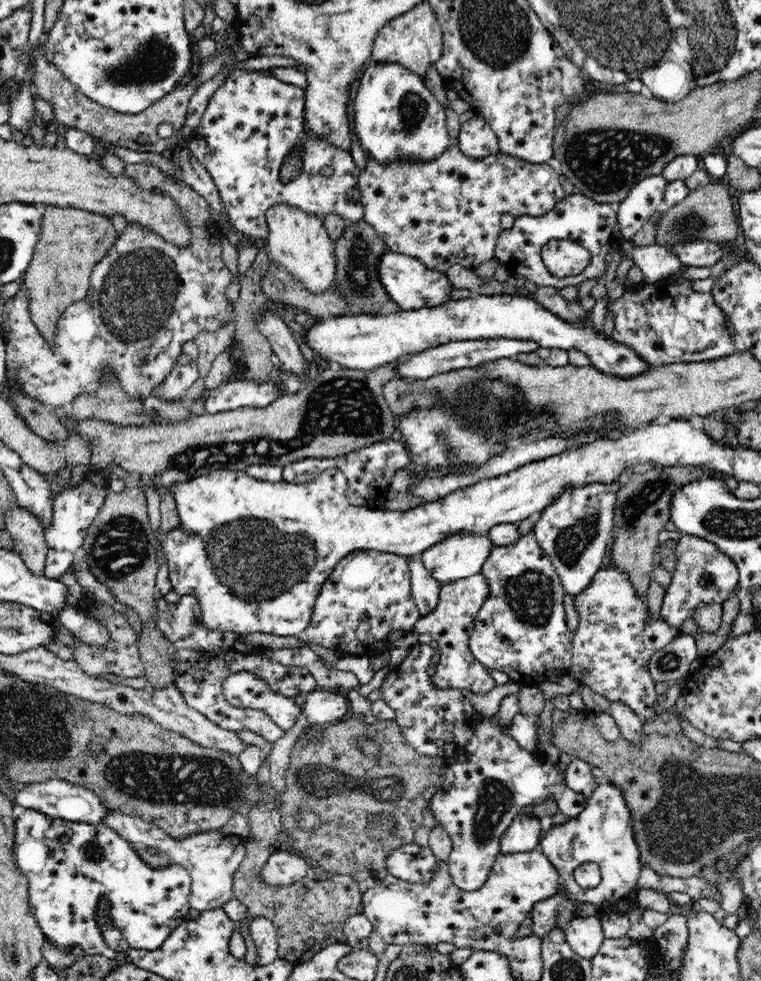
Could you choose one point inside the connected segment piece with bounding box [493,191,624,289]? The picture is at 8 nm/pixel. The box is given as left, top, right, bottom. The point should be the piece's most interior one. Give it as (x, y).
(594, 225)

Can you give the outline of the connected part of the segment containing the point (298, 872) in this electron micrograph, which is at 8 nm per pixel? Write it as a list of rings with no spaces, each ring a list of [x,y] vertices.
[[[285,849],[270,850],[260,877],[268,887],[291,886],[305,878],[312,867],[313,863],[299,853],[292,855]]]

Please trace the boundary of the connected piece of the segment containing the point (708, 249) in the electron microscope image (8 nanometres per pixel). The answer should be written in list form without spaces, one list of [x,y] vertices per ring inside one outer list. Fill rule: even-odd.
[[[694,240],[694,242],[680,242],[670,248],[680,263],[686,266],[714,266],[724,252],[720,243],[708,242],[707,240]]]

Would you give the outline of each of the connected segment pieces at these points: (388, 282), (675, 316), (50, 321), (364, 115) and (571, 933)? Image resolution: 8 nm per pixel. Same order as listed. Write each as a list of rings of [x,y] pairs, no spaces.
[[[386,250],[380,257],[378,272],[380,282],[385,287],[387,294],[404,310],[440,306],[451,299],[450,292],[454,289],[445,273],[430,270],[418,258],[390,250]]]
[[[670,276],[655,283],[643,280],[638,286],[628,287],[620,298],[607,304],[607,313],[612,312],[614,316],[611,338],[616,343],[632,347],[652,368],[674,363],[708,362],[734,354],[734,333],[726,326],[722,309],[716,305],[711,292],[693,290],[692,282],[694,280],[678,280],[677,277]]]
[[[47,205],[32,260],[22,276],[29,296],[29,313],[48,344],[54,342],[56,324],[64,310],[88,296],[92,268],[100,262],[117,239],[112,218],[77,208]]]
[[[370,62],[363,69],[352,95],[354,108],[354,132],[361,148],[368,152],[378,163],[396,163],[397,161],[427,161],[439,158],[448,150],[453,140],[448,136],[447,116],[442,104],[430,93],[425,82],[411,70],[396,62]]]
[[[576,916],[565,931],[567,943],[578,956],[591,960],[605,940],[601,920],[598,917],[581,918]]]

